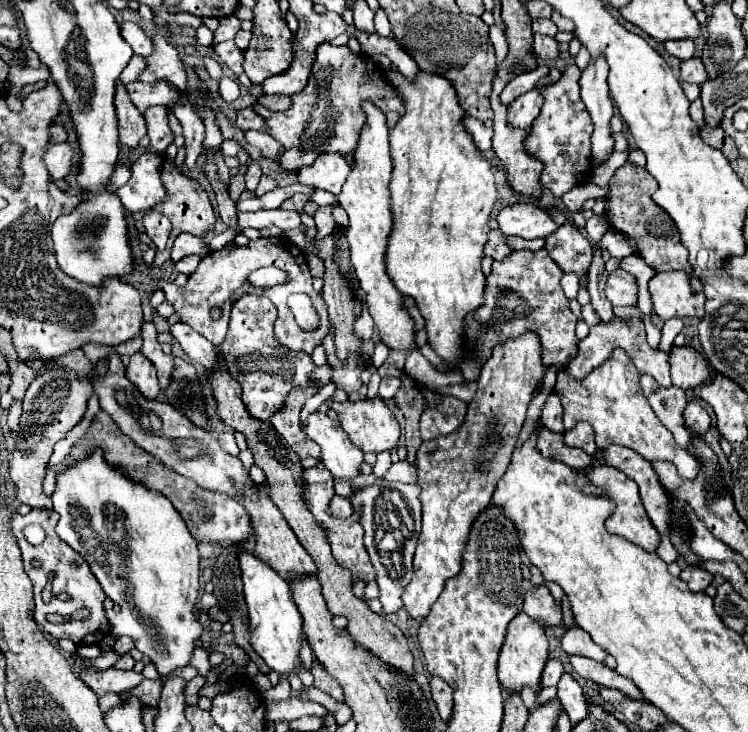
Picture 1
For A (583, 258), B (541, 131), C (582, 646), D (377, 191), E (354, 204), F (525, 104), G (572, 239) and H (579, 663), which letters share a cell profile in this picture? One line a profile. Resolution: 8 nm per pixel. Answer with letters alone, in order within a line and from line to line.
A G
B
C
D E
F
H

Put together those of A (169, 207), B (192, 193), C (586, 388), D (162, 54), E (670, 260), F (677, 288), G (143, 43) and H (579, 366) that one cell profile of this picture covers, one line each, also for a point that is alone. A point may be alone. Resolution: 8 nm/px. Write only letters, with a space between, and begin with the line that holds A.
A B
C
D
E
F
G
H

